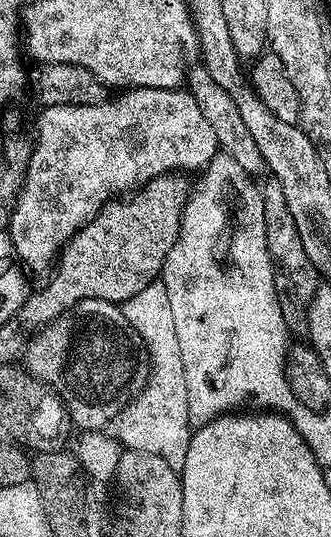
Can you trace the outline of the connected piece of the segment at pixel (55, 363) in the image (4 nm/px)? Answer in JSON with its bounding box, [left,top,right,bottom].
[24,301,150,430]

